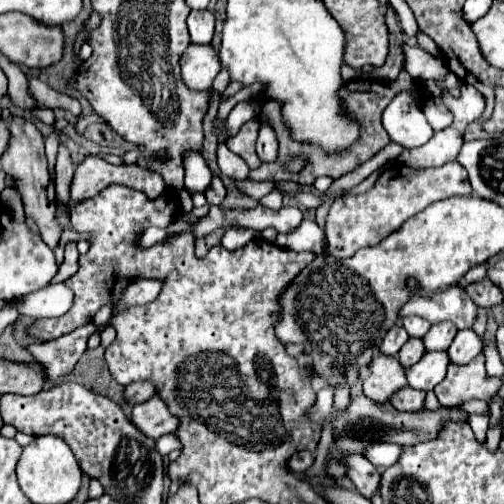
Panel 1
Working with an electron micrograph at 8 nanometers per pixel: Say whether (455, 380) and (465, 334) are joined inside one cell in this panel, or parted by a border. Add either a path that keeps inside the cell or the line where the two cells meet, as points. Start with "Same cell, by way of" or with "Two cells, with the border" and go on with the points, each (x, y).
Two cells, with the border (451, 362), (460, 365), (466, 365), (466, 363), (470, 363), (470, 361), (472, 361), (472, 359), (475, 359), (478, 355), (483, 354)

